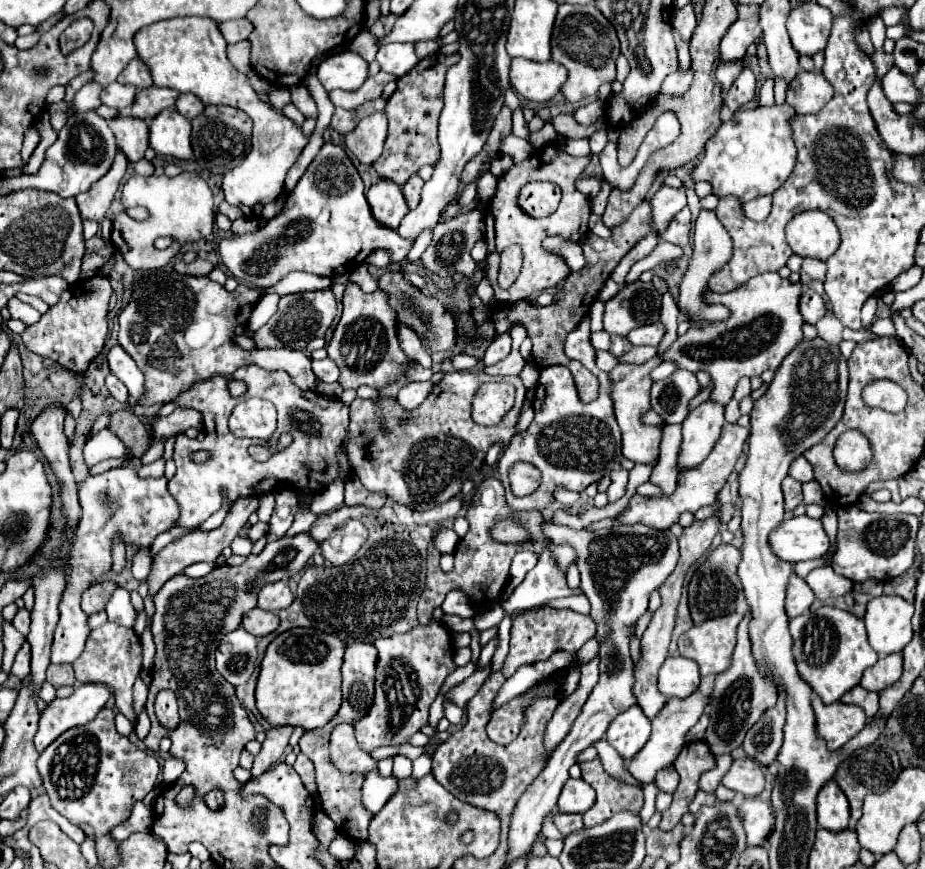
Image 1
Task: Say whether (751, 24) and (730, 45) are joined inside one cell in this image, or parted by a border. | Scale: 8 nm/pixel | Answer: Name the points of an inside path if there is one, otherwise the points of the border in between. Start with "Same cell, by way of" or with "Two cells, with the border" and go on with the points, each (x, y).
Same cell, by way of (743, 37)

